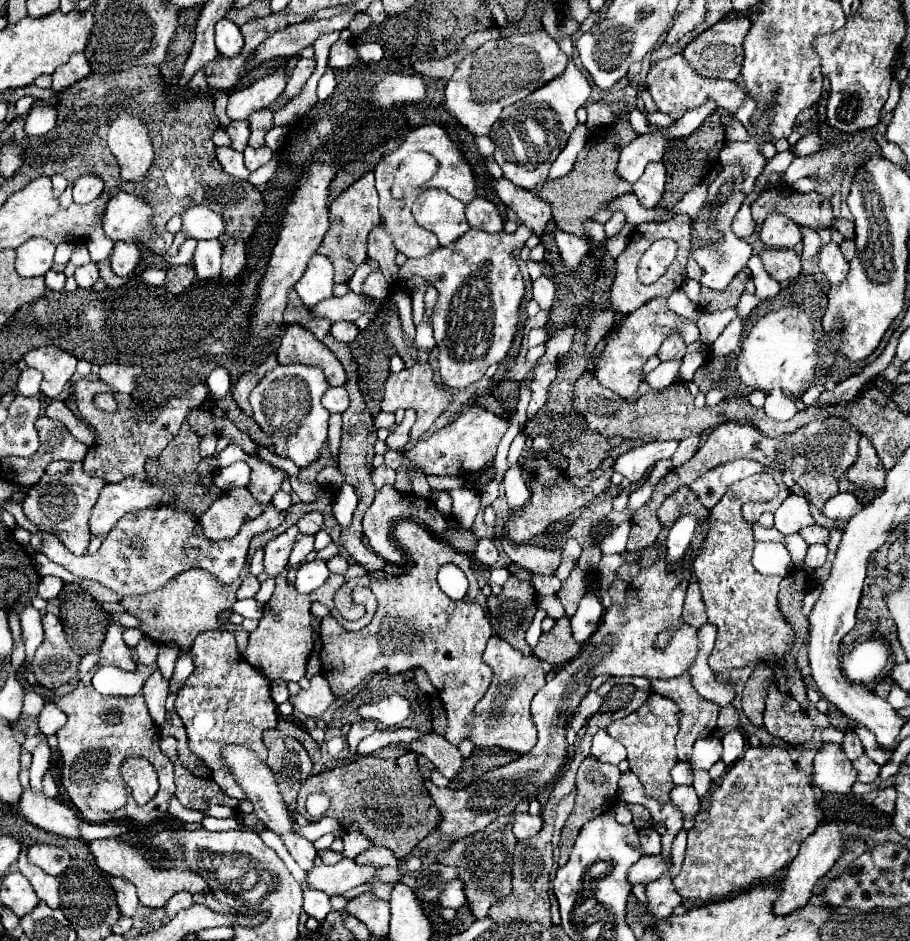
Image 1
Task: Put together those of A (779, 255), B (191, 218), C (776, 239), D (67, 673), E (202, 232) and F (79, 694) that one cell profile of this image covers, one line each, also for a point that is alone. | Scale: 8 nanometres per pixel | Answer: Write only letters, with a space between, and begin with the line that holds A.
A
B E
C
D
F

